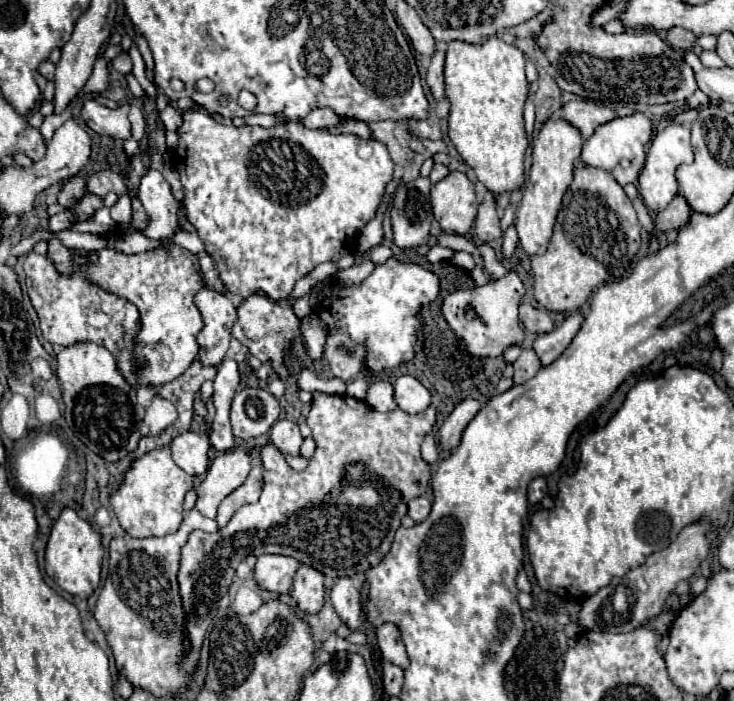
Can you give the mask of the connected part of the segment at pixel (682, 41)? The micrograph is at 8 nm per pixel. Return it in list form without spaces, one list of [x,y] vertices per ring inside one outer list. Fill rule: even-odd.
[[[671,28],[667,32],[667,42],[675,48],[675,50],[689,50],[695,42],[695,36],[685,30],[685,28]]]

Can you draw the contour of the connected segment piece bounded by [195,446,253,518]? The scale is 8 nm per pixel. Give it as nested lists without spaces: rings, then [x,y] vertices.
[[[237,446],[221,452],[209,464],[209,470],[197,492],[199,498],[195,508],[207,518],[215,518],[217,506],[247,480],[251,468],[253,468],[253,454],[249,448]]]

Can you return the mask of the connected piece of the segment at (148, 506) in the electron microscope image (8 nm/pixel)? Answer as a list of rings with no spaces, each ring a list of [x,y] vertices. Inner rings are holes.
[[[159,448],[143,458],[135,460],[125,474],[123,484],[111,496],[113,512],[117,514],[123,530],[133,538],[165,536],[175,532],[183,522],[183,496],[193,486],[189,474],[185,474],[171,458],[169,448]]]

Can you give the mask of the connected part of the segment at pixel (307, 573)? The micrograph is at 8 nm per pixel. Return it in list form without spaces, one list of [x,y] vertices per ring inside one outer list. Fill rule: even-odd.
[[[303,564],[297,570],[291,596],[297,600],[299,610],[303,610],[307,614],[321,612],[323,594],[325,594],[323,582],[325,582],[325,576],[321,576],[321,572],[317,572],[315,568],[309,568],[309,566]]]

